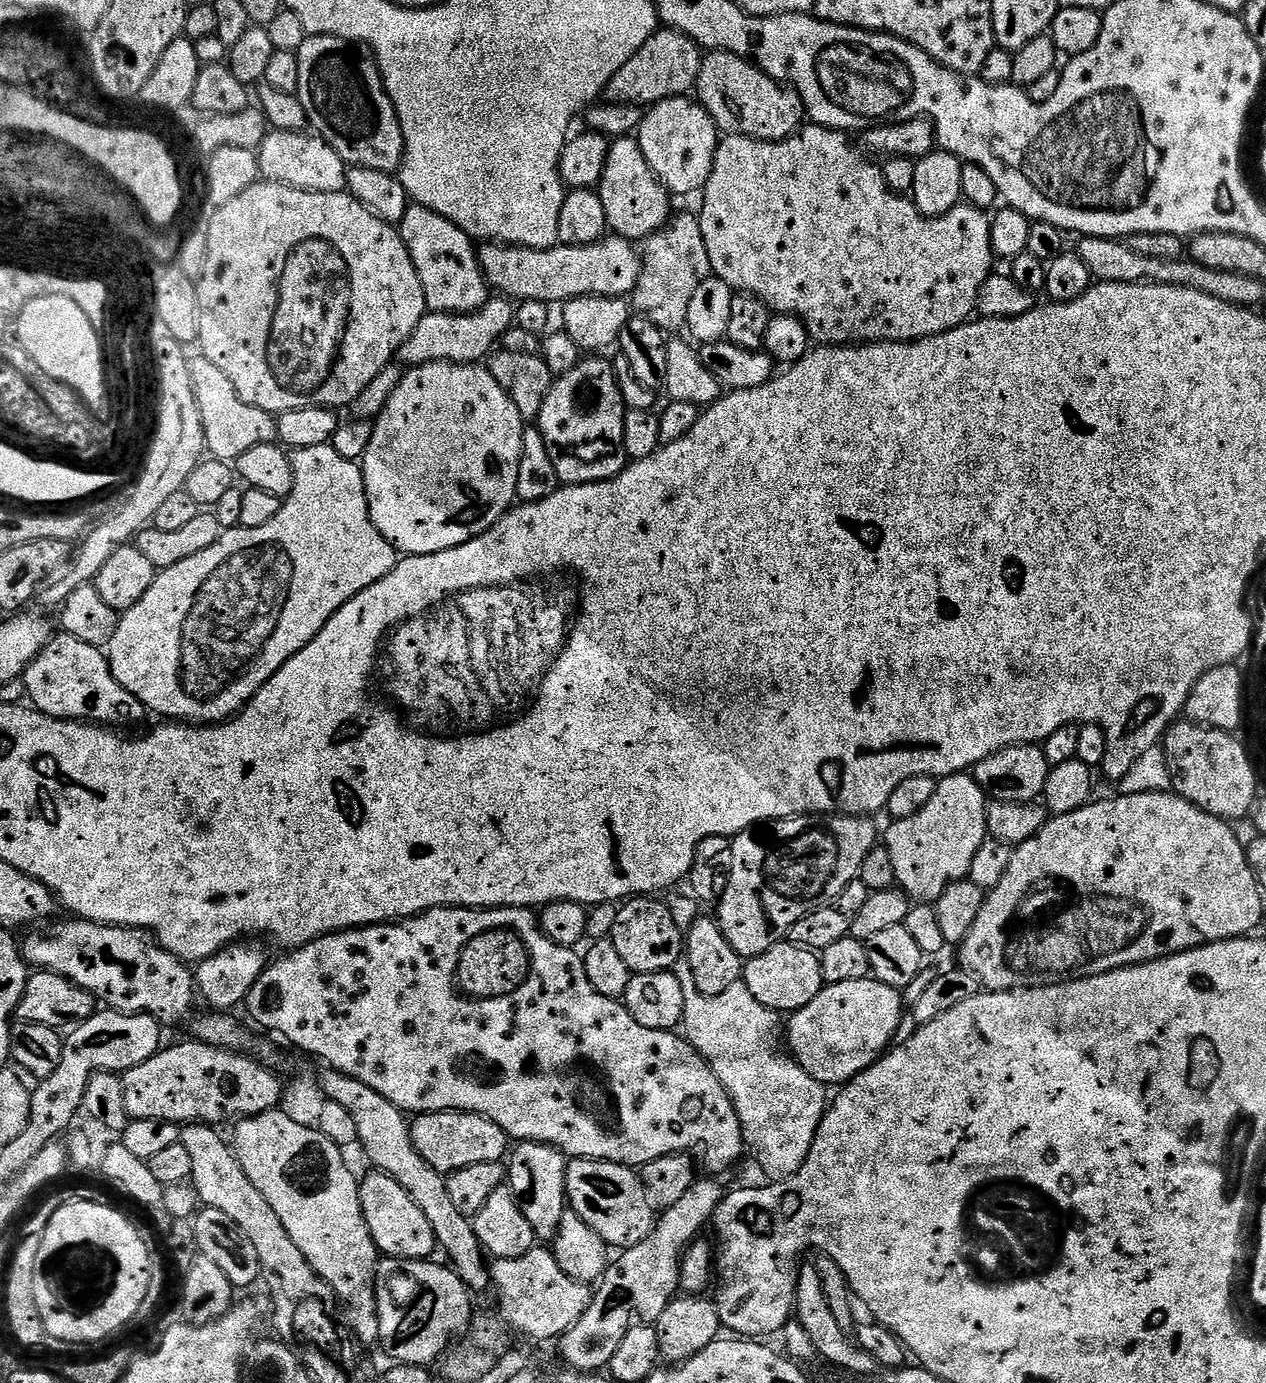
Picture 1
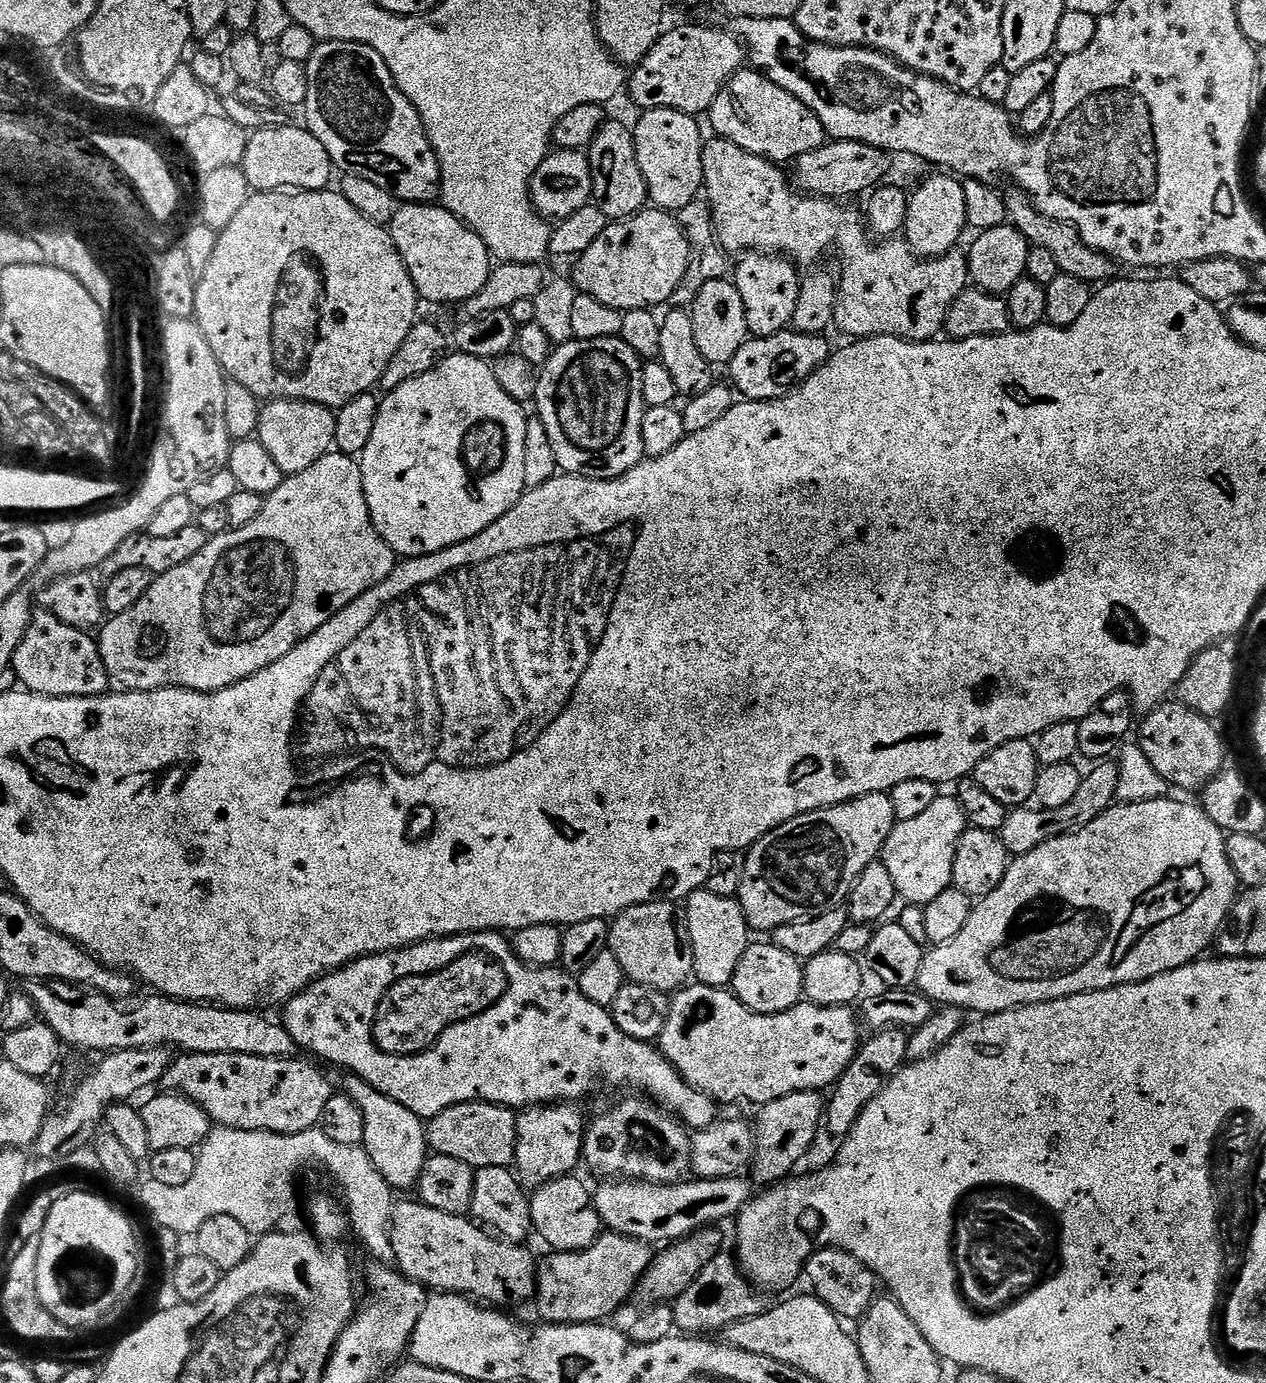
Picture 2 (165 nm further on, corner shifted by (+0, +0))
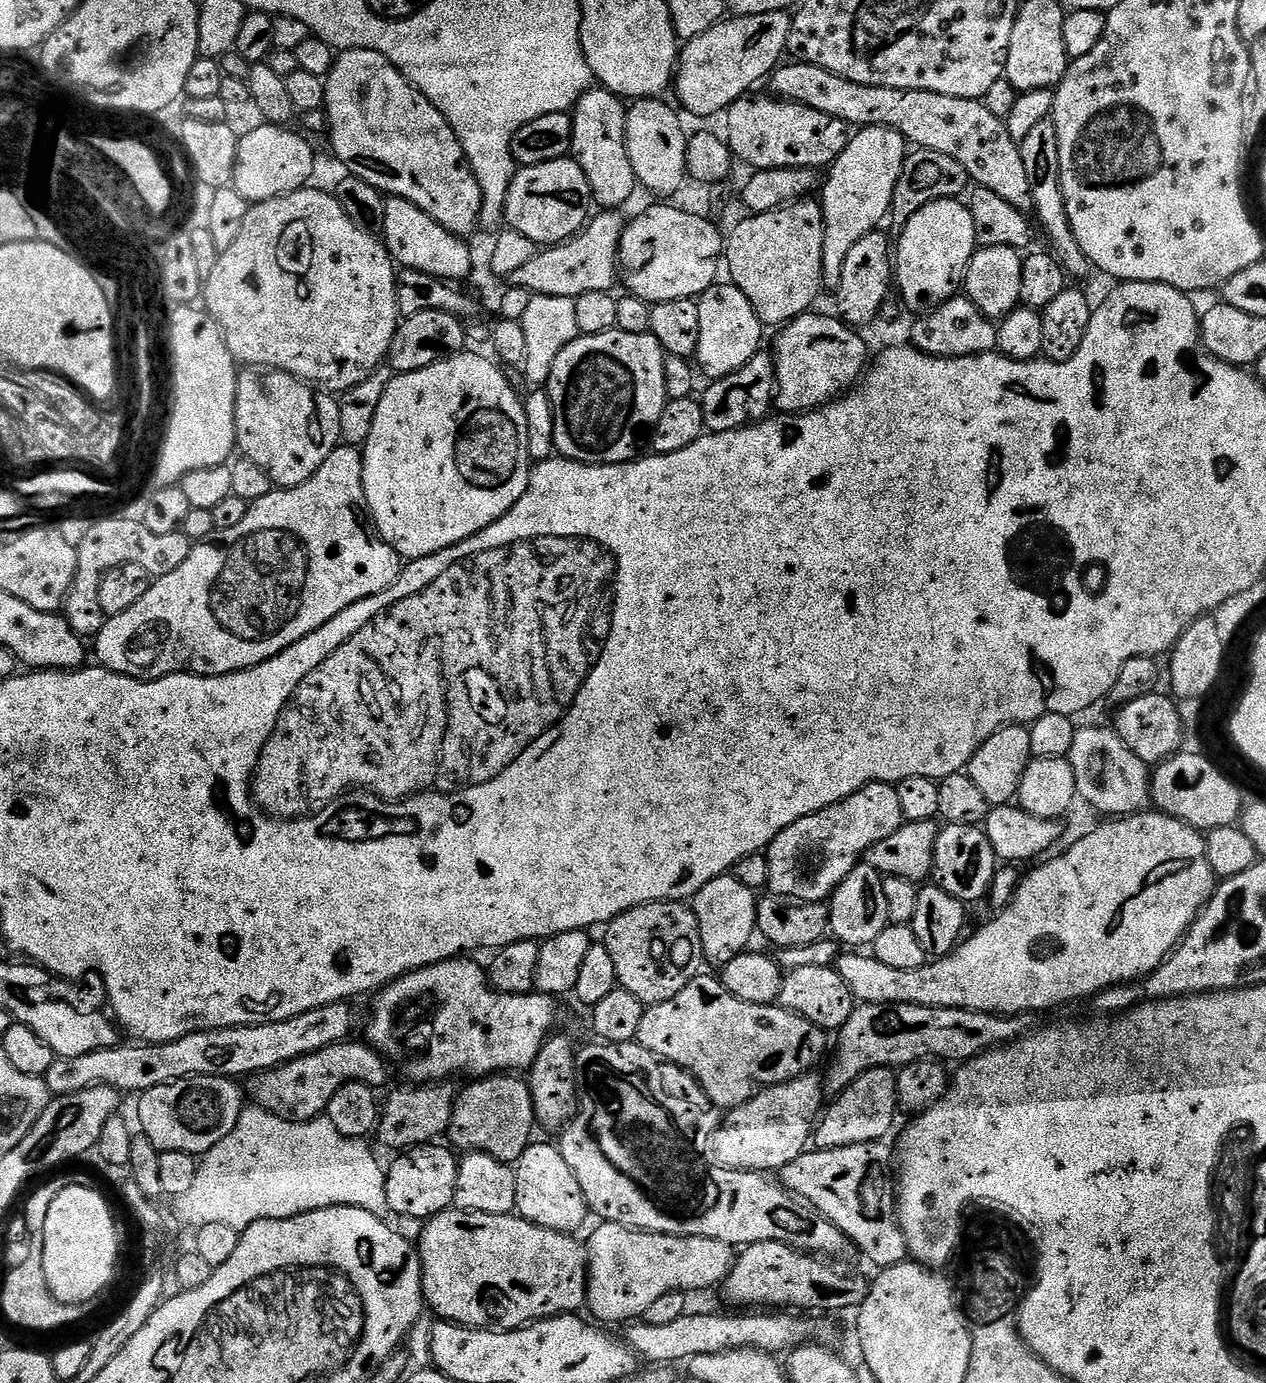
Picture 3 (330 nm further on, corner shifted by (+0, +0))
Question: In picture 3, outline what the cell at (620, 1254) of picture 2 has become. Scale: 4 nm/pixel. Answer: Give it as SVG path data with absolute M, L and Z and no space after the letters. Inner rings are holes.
M607 1222L597 1223L592 1237L586 1240L586 1255L588 1258L588 1298L587 1311L597 1316L595 1319L601 1325L624 1324L639 1321L646 1310L662 1294L671 1292L704 1292L707 1288L723 1285L730 1274L732 1264L736 1261L737 1253L733 1245L718 1242L705 1236L668 1236L666 1233L642 1232L638 1228L627 1228L621 1224Z

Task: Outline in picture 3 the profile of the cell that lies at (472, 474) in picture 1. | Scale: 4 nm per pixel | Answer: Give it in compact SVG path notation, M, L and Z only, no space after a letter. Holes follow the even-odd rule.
M465 350L458 356L446 356L436 364L426 366L422 370L402 372L393 375L386 386L386 394L382 394L382 403L378 406L378 414L374 414L374 427L370 429L370 438L362 445L364 457L364 497L368 503L368 515L381 538L385 540L397 554L405 561L426 558L426 554L438 554L438 550L446 550L490 526L522 494L526 494L530 461L528 447L526 446L526 410L522 396L512 389L512 384L507 380L505 369L495 359L487 360L476 352Z

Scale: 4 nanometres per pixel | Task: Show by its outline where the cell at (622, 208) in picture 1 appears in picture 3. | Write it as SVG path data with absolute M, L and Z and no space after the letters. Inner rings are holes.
M593 86L582 94L575 108L571 109L572 150L571 155L580 163L590 182L593 201L604 210L620 210L624 203L638 192L634 166L630 166L630 154L626 150L624 127L626 104L607 88Z

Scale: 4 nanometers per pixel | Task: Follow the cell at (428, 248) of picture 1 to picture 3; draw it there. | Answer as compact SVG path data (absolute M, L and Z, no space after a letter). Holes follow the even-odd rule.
M400 196L385 199L386 222L382 233L382 243L389 256L401 269L418 270L422 274L435 276L445 282L461 282L472 272L472 252L461 237L450 234L430 214L418 210L414 202L406 202Z

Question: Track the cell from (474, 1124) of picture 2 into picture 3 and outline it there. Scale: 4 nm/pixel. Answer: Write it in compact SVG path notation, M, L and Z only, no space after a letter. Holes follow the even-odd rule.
M497 1074L465 1084L468 1085L459 1089L452 1107L447 1143L464 1154L481 1152L490 1154L490 1158L498 1158L503 1164L515 1165L533 1143L532 1131L538 1128L527 1079L516 1074Z

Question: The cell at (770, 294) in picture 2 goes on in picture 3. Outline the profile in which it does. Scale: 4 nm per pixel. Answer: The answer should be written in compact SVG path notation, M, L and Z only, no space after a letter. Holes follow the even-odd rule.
M816 198L797 200L795 204L789 204L787 208L775 208L773 212L757 212L745 215L745 220L740 220L726 236L726 272L729 272L731 283L736 285L746 298L750 298L750 306L754 306L754 314L758 314L761 324L769 329L776 330L781 326L796 320L803 312L813 311L816 299L820 296L820 288L823 287L824 271L822 270L822 238L824 237L824 209L821 201Z

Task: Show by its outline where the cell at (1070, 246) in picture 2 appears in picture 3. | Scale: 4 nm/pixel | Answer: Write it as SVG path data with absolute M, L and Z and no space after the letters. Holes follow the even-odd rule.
M799 62L781 63L768 77L766 87L777 100L789 100L795 104L810 106L814 110L822 110L822 114L830 114L857 129L889 128L902 134L905 141L917 149L946 154L947 157L954 158L966 170L973 185L998 194L998 198L1010 202L1014 210L1025 214L1032 212L1032 195L1028 193L1030 178L1026 174L1026 165L1022 162L1019 143L1014 138L1010 138L1007 123L994 118L994 114L986 110L983 100L950 98L946 94L934 94L930 90L894 90L890 86L866 86L858 82L850 82L830 70L822 70L822 66Z

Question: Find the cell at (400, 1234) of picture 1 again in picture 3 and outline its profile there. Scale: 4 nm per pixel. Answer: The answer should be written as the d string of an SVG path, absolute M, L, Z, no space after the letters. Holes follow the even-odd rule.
M449 1210L439 1212L423 1221L418 1239L418 1251L420 1265L422 1266L422 1286L424 1287L424 1302L429 1309L437 1312L441 1321L450 1324L463 1324L466 1328L486 1328L498 1332L512 1332L516 1328L524 1328L527 1324L537 1320L549 1320L552 1316L576 1314L585 1307L588 1298L588 1258L583 1243L576 1241L575 1235L559 1232L558 1230L546 1230L542 1226L534 1226L528 1220L523 1220L520 1215L495 1216L494 1214L478 1214L477 1212L462 1212Z

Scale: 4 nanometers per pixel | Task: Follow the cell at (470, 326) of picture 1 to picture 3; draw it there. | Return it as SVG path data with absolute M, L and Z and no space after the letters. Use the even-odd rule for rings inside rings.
M604 210L599 214L601 216L593 215L569 240L537 251L536 256L526 262L526 266L514 270L510 278L511 287L524 288L536 298L571 300L582 294L591 294L594 290L612 292L618 284L620 239L624 233L626 216L620 210Z

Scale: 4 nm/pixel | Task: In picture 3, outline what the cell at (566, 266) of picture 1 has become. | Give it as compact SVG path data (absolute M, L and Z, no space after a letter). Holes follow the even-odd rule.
M656 202L641 216L627 221L620 239L618 280L647 304L698 298L717 283L726 252L726 236L704 216L683 212L672 202Z

